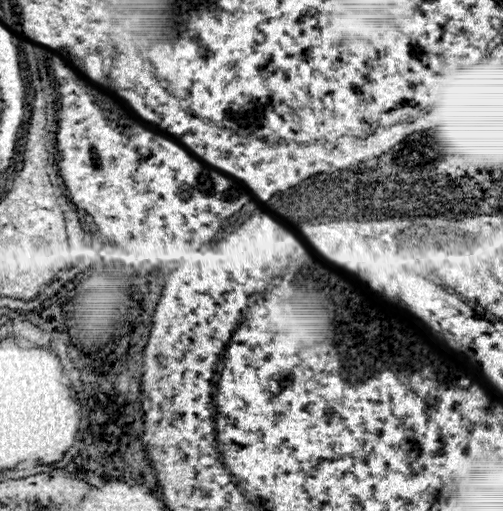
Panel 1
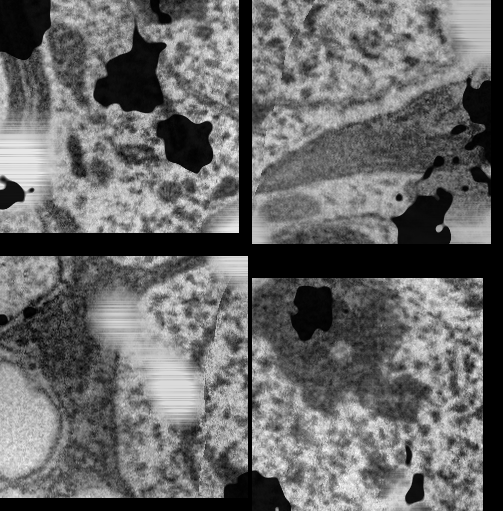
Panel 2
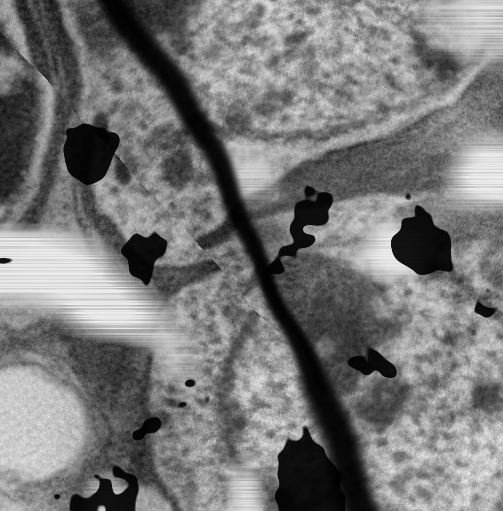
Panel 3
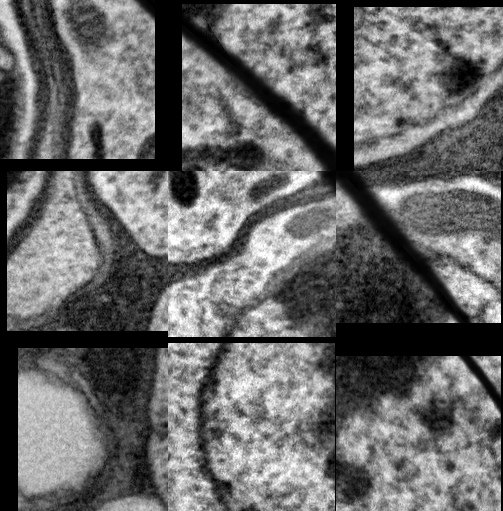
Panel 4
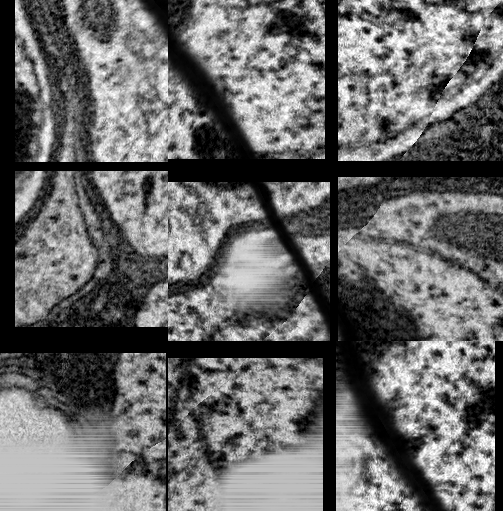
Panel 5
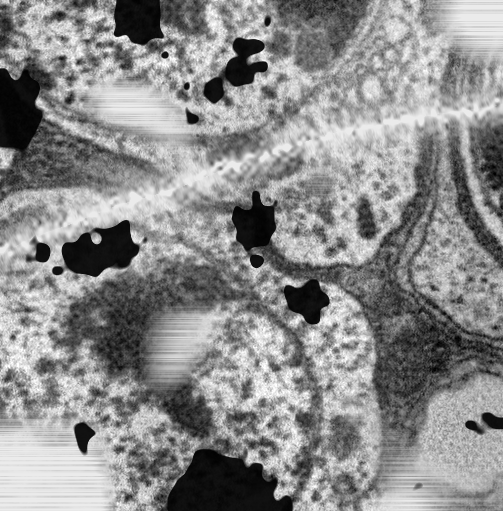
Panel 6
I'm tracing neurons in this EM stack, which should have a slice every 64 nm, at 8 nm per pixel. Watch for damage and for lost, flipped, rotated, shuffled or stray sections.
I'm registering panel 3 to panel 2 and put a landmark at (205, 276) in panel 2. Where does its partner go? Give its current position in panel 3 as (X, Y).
(223, 254)

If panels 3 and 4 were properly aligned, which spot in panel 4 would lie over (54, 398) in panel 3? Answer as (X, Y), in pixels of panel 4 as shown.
(63, 407)

